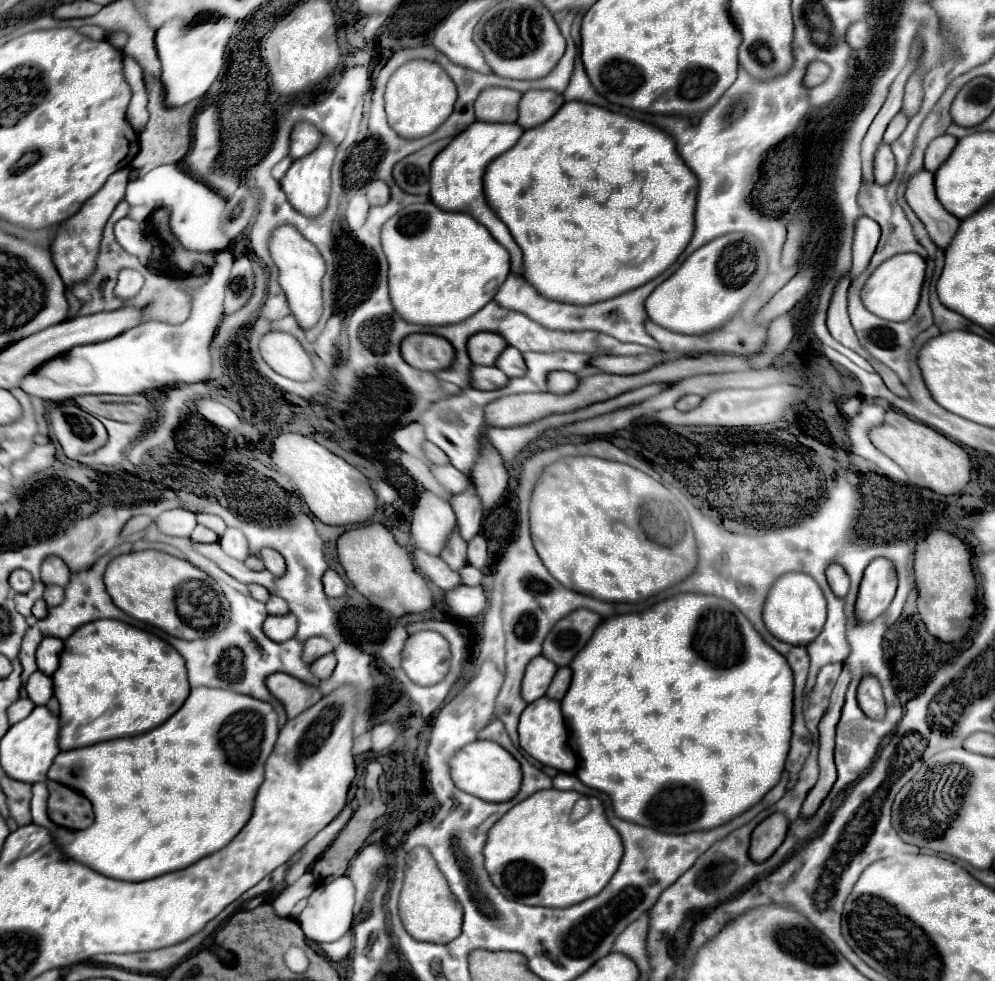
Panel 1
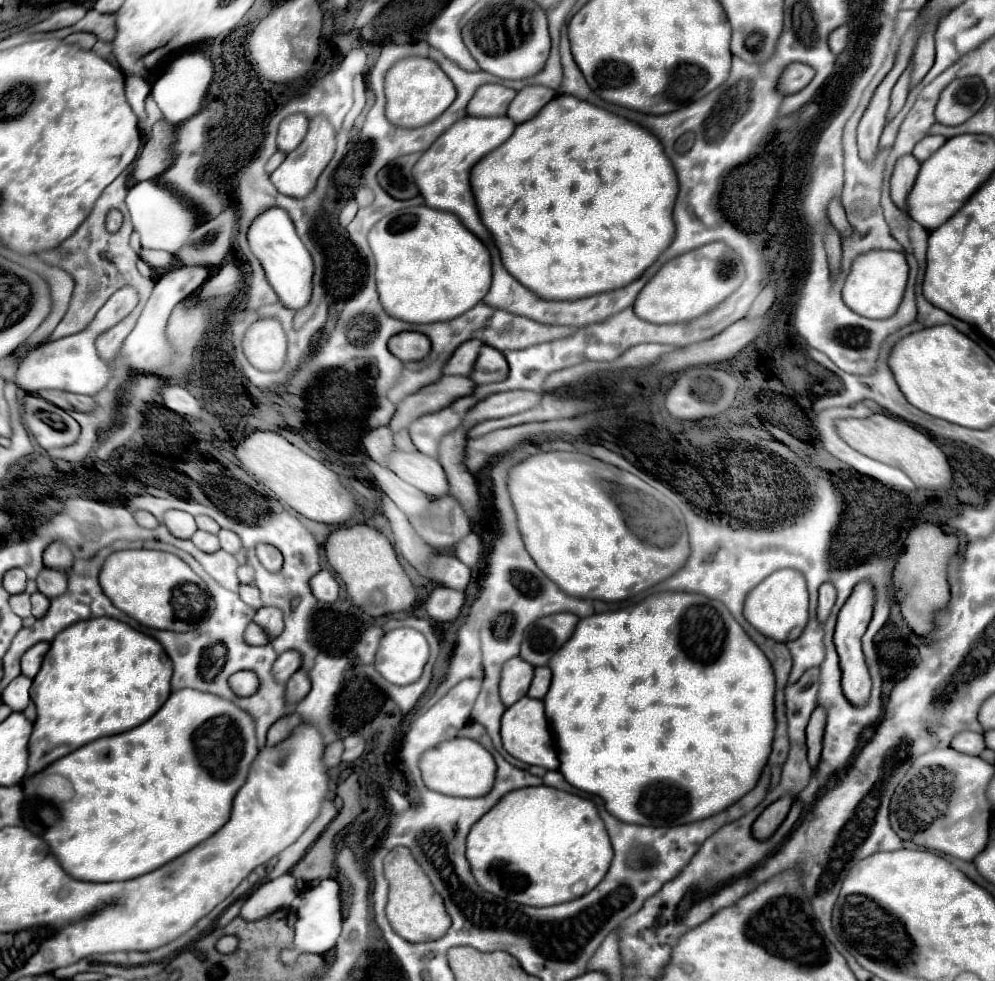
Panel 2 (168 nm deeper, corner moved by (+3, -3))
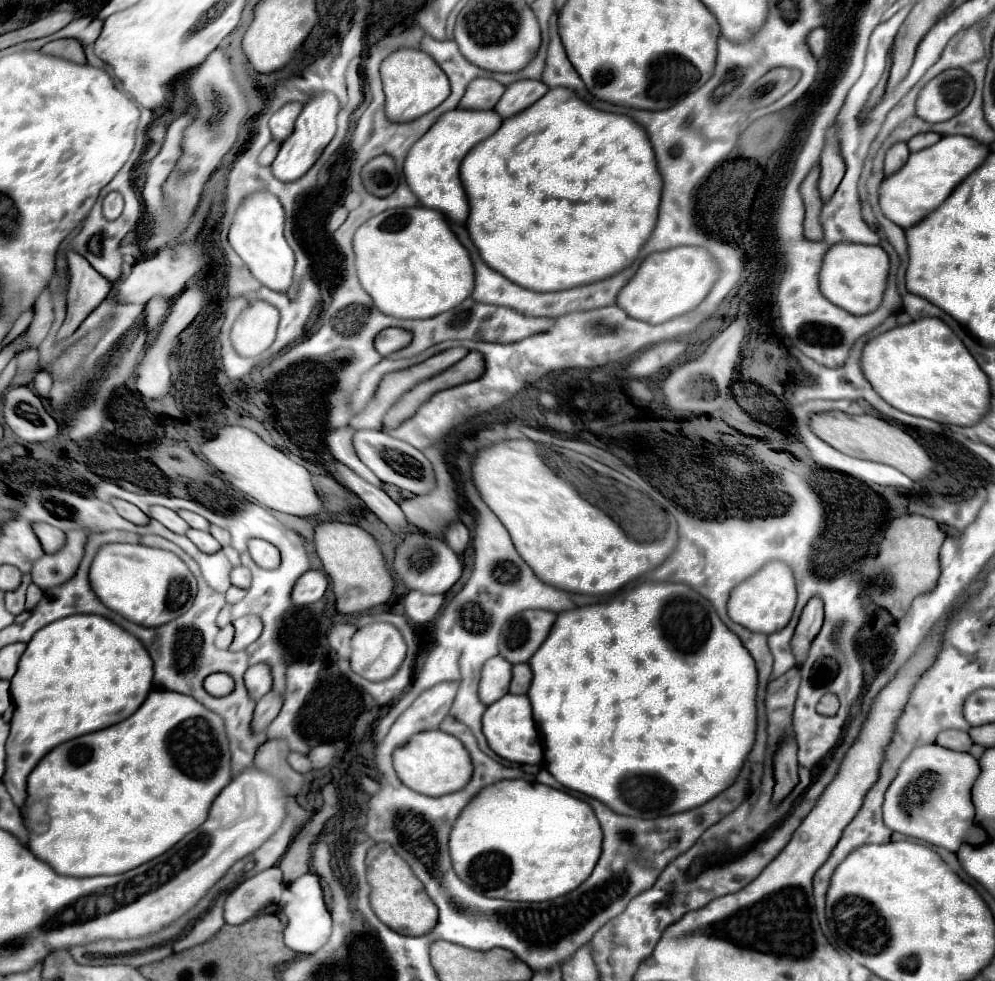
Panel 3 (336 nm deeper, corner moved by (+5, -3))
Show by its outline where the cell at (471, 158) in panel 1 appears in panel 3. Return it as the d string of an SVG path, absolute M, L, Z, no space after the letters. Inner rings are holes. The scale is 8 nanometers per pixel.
M465 109L447 111L437 119L437 123L411 147L403 167L407 185L419 197L421 205L441 211L453 223L465 225L469 205L459 179L461 161L477 143L491 137L501 123L503 119L495 111L465 111Z

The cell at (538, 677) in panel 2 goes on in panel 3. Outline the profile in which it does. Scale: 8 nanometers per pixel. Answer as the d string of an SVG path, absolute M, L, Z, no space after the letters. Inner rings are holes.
M513 665L513 681L511 681L509 691L515 695L527 693L531 681L533 681L533 671L529 665Z

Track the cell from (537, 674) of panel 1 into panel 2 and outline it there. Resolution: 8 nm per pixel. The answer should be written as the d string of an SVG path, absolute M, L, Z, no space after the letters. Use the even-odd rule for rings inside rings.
M519 657L505 661L505 665L501 667L501 681L499 681L499 697L503 705L509 707L521 697L525 697L531 679L533 679L533 665L529 665Z

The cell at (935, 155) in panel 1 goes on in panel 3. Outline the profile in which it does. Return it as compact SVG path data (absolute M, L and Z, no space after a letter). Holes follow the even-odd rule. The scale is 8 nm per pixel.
M919 133L919 135L915 135L913 139L907 141L907 147L909 147L909 151L915 153L915 151L921 151L921 149L935 145L939 139L941 139L939 133Z

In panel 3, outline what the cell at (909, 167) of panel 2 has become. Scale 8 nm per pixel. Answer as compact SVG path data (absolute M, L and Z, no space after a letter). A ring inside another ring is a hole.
M895 143L885 155L885 177L891 177L893 173L897 173L905 165L909 155L911 153L905 143Z

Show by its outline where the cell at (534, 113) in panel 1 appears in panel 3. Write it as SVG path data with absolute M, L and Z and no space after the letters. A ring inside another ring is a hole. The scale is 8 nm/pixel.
M525 79L525 81L515 81L513 85L507 87L507 91L503 93L503 97L499 99L499 103L495 105L495 111L503 117L509 119L517 113L521 113L523 109L531 107L535 101L539 101L545 93L549 91L549 87L543 81L533 81L533 79Z

